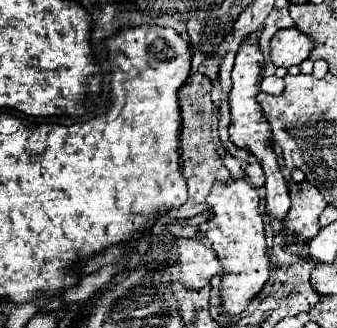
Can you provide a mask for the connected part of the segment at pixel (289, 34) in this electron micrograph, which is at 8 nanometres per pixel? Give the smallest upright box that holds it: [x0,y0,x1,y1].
[270,29,314,67]

